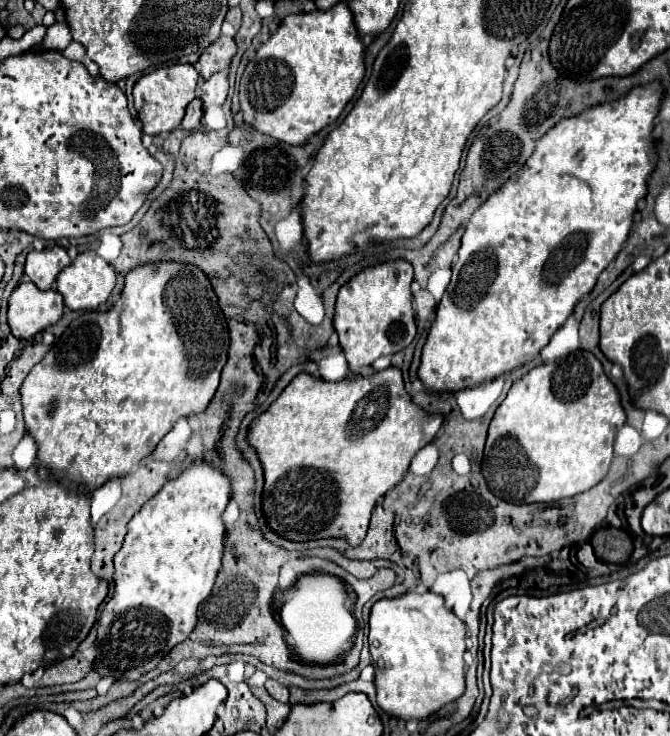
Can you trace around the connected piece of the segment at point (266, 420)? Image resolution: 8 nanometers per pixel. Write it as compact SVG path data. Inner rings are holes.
M387 367L383 371L369 371L365 375L349 375L349 377L341 379L341 381L335 381L335 383L319 379L319 377L313 377L309 373L299 373L285 387L285 391L279 395L279 399L273 401L271 407L251 423L251 429L249 429L249 443L257 449L257 453L261 457L261 463L263 463L263 469L265 469L263 511L265 511L265 517L267 517L271 529L277 531L279 535L283 535L285 539L291 539L291 541L311 541L311 539L323 539L323 537L343 537L351 545L359 545L363 541L363 537L367 535L371 511L373 511L377 499L383 497L389 489L393 489L403 479L403 475L407 473L409 463L415 457L415 453L435 439L435 435L443 427L443 419L445 417L441 413L429 413L423 407L419 407L417 403L413 403L411 395L405 391L403 373L401 373L399 367Z

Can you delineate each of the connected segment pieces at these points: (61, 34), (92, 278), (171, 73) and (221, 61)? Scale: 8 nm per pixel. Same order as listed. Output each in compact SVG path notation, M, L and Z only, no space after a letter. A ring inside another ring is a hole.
M53 23L51 27L47 27L47 35L43 39L45 49L63 51L69 43L71 43L71 33L69 33L67 23Z
M95 251L77 255L75 261L57 277L57 291L63 295L65 307L73 311L97 309L107 301L113 287L115 271Z
M181 63L145 73L133 87L135 109L139 121L143 123L143 133L153 137L179 127L185 117L185 105L189 105L189 101L195 97L197 79L199 79L197 69L193 65L181 65Z
M221 35L217 41L213 41L209 47L203 49L201 57L199 57L199 73L203 79L211 77L211 73L215 71L227 71L229 63L233 59L237 51L237 45L231 37Z

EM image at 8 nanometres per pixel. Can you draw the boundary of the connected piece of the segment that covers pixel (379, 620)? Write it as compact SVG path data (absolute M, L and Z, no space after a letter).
M407 591L393 599L381 599L371 609L369 647L375 667L377 703L383 711L399 719L425 719L439 711L445 703L455 701L465 689L465 623L445 607L443 595L425 591Z

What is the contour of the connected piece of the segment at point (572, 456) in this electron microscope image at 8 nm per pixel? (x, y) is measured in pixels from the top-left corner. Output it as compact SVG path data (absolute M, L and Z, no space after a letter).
M579 349L559 361L543 363L515 381L507 399L495 411L481 465L483 477L489 489L507 503L553 503L575 497L607 475L613 461L613 441L625 421L627 415L619 389L605 375L601 361L591 351Z

